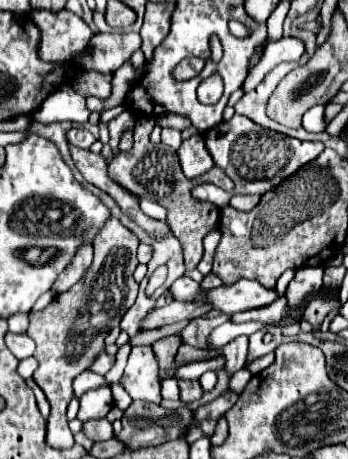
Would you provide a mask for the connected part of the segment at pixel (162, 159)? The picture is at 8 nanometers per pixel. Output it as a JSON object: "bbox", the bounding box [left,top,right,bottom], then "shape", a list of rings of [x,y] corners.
{"bbox":[109,116,234,271],"shape":[[[141,116],[137,120],[137,124],[133,128],[135,144],[129,152],[117,152],[113,156],[113,160],[109,164],[109,178],[113,178],[115,184],[123,186],[131,194],[155,200],[157,204],[161,204],[167,210],[167,224],[183,246],[186,271],[192,271],[197,268],[197,264],[203,256],[205,234],[219,224],[219,208],[197,202],[195,198],[191,198],[189,190],[201,182],[211,182],[215,186],[221,186],[222,189],[230,191],[234,188],[234,183],[227,178],[227,174],[219,166],[213,166],[209,172],[205,172],[203,176],[197,176],[193,180],[185,178],[185,174],[181,172],[181,166],[177,162],[177,154],[165,144],[151,144],[149,142],[149,134],[151,134],[153,126],[155,126],[153,116]]]}

